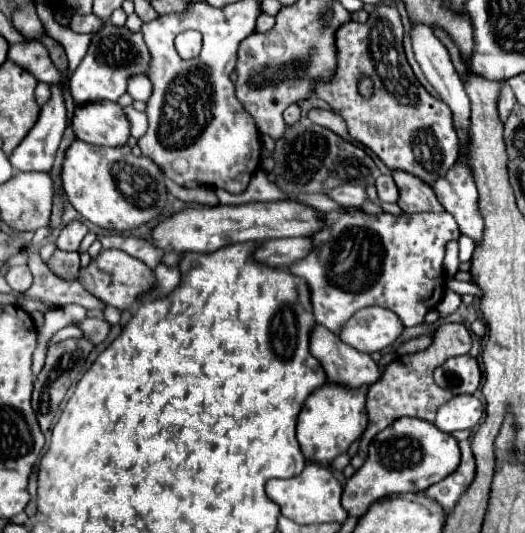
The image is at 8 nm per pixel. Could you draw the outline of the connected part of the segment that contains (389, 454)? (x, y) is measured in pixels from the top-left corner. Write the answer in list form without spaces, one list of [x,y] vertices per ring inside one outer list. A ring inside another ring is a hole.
[[[401,417],[385,431],[377,433],[369,445],[369,457],[363,467],[347,479],[343,487],[343,507],[349,515],[361,517],[369,505],[381,497],[393,493],[425,491],[451,475],[461,461],[457,439],[449,433],[439,431],[433,423],[417,417]]]

